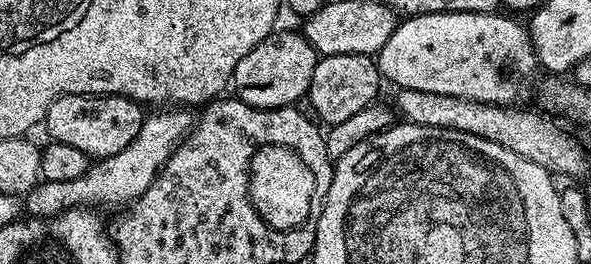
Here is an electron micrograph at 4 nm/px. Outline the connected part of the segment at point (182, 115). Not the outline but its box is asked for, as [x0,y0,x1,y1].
[25,108,193,218]

